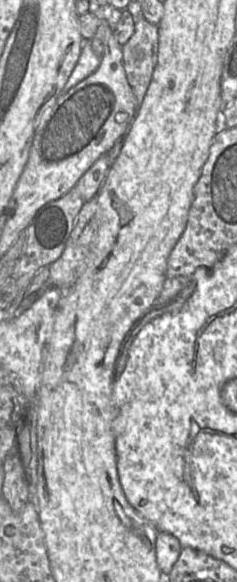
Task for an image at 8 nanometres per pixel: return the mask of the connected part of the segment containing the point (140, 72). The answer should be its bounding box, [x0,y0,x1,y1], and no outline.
[122,17,158,105]

